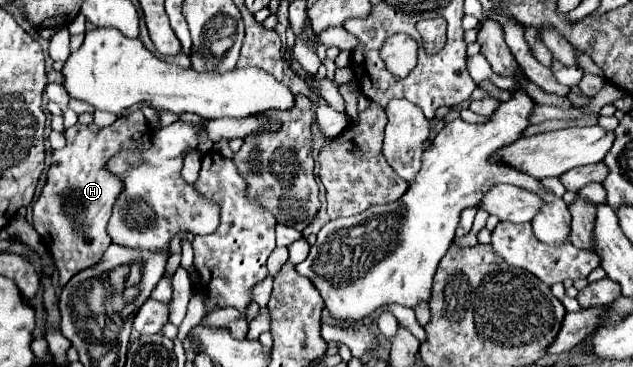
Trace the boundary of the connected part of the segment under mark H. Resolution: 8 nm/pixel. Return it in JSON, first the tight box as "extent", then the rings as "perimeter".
{"extent":[33,109,149,287],"perimeter":[[[141,109],[129,113],[127,117],[119,117],[113,125],[99,129],[91,125],[73,125],[65,131],[67,145],[63,149],[53,151],[53,165],[47,173],[47,183],[41,191],[41,197],[33,205],[33,229],[39,233],[43,243],[47,245],[55,267],[59,271],[61,287],[67,281],[87,267],[93,267],[103,251],[111,245],[105,227],[111,217],[111,207],[121,193],[121,181],[105,171],[105,163],[109,157],[123,149],[133,147],[149,147],[149,125]]]}

